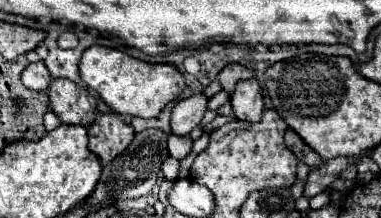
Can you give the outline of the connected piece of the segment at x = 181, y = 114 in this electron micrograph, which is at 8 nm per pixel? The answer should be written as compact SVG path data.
M198 94L194 98L186 98L186 100L180 100L174 110L172 110L172 134L190 134L200 122L202 122L202 116L204 112L208 110L208 96L206 94Z

